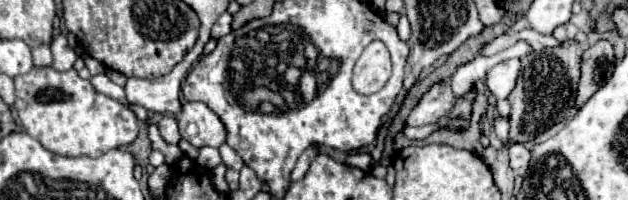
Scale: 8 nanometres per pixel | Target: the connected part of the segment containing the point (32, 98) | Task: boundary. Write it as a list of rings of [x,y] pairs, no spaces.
[[[32,68],[16,76],[16,110],[26,132],[46,150],[58,156],[98,158],[112,148],[128,146],[136,140],[140,124],[136,114],[118,100],[94,90],[90,80],[82,80],[74,68],[58,72],[54,68]]]

